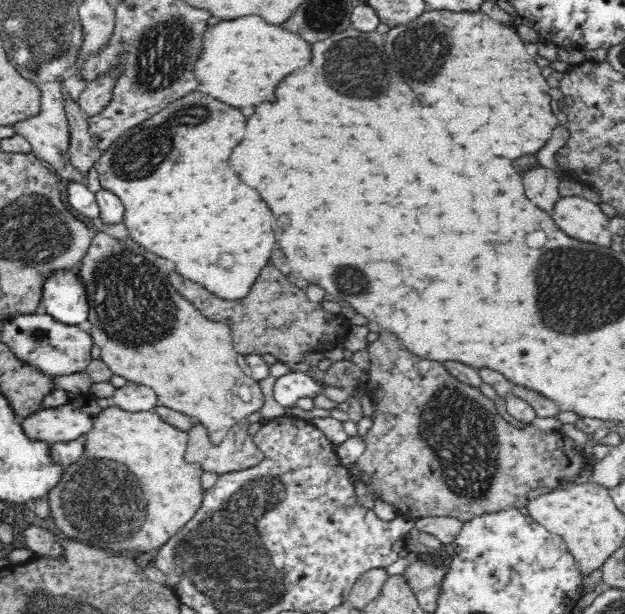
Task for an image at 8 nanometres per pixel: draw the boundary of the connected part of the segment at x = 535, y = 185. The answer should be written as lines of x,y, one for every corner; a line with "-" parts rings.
545,168
529,169
523,173
523,185
527,197
543,207
545,211
551,211
555,202
560,198
557,187
559,187
559,178
557,172

